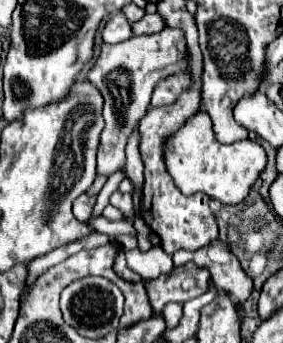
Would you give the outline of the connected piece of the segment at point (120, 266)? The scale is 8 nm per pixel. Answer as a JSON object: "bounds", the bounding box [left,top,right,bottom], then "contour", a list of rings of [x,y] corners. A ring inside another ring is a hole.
{"bounds":[114,252,142,283],"contour":[[[124,252],[118,254],[118,258],[116,258],[116,262],[114,262],[114,270],[116,270],[116,274],[118,274],[122,280],[134,283],[142,282],[142,278],[128,268],[126,260],[124,260]]]}

